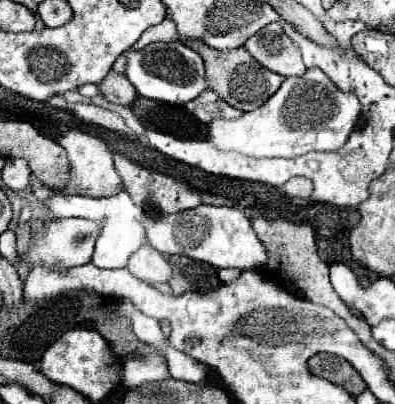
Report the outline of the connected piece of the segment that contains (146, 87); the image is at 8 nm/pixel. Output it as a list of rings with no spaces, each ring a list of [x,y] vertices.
[[[181,40],[177,42],[155,42],[149,44],[145,50],[127,52],[127,78],[143,98],[167,102],[167,104],[187,104],[195,100],[201,92],[209,90],[205,80],[205,66],[203,58],[187,48]]]

